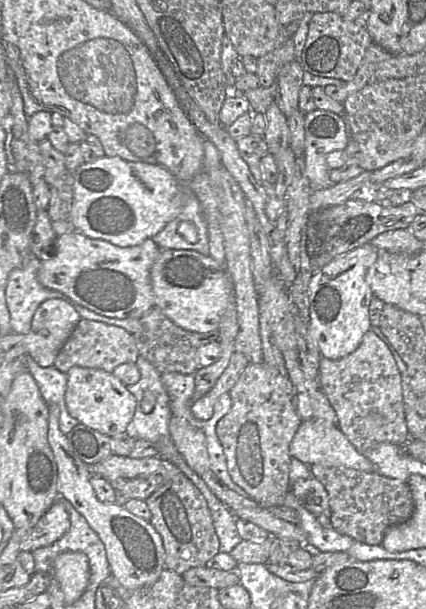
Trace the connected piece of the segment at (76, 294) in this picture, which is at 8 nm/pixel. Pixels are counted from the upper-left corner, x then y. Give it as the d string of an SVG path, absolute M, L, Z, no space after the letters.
M79 232L57 236L55 252L50 259L41 260L37 279L44 287L59 291L78 305L97 314L116 319L141 319L155 307L150 271L161 253L152 239L134 247L118 247L107 241L89 238Z

